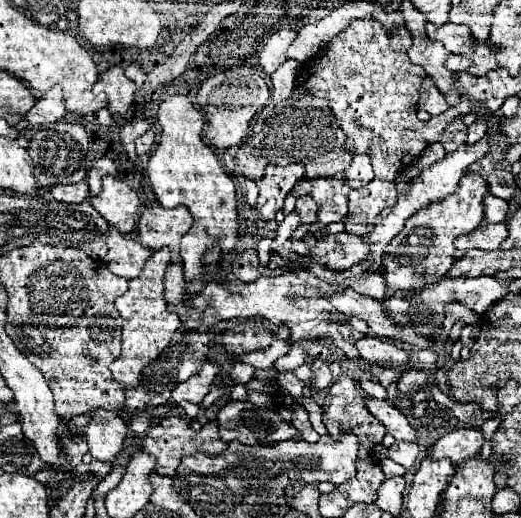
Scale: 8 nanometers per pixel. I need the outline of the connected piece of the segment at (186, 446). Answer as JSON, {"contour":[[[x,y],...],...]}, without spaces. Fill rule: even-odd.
{"contour":[[[169,414],[143,440],[143,452],[157,458],[157,474],[173,477],[175,476],[175,468],[177,468],[183,454],[197,454],[197,452],[221,454],[227,448],[227,442],[223,442],[217,432],[219,432],[217,418],[211,418],[205,426],[201,426],[201,430],[191,430],[189,420],[185,420],[185,418],[177,416],[177,414]]]}

